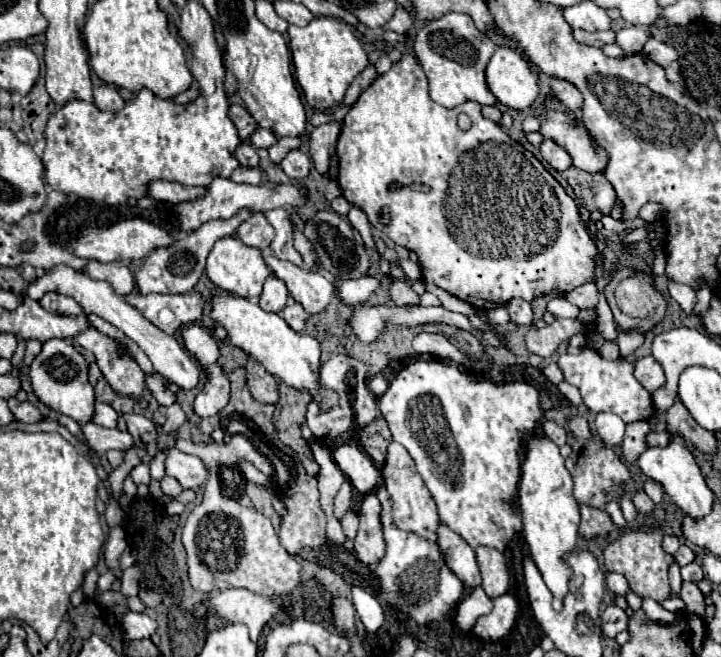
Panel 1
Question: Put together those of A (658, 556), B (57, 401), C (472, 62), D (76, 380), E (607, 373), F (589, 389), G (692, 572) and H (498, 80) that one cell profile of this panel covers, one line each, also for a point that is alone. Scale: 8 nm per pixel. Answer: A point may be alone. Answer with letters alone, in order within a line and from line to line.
A
B D
C
E F
G
H

